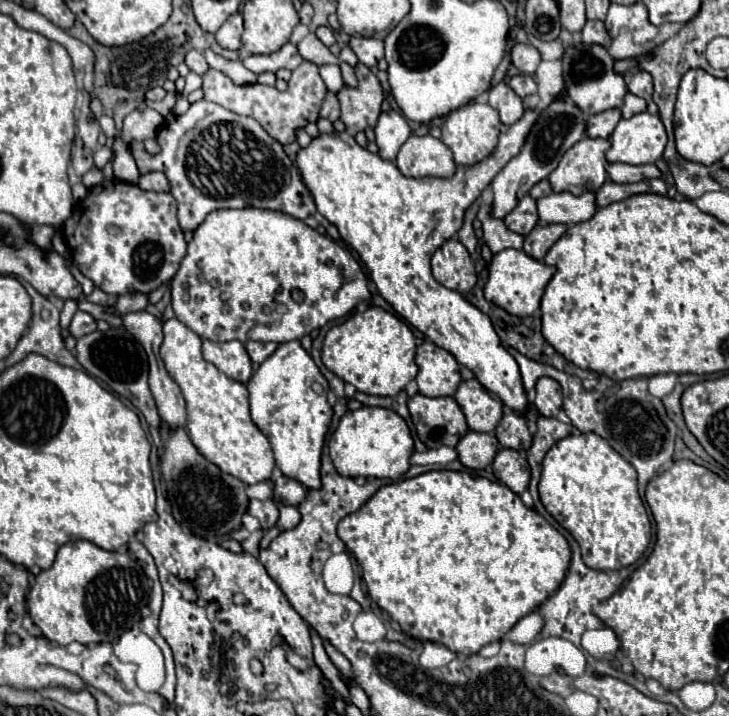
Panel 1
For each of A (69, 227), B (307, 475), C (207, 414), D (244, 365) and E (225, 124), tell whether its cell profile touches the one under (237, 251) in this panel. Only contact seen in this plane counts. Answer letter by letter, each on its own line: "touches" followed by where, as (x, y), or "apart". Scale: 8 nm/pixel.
A: touches (178, 263)
B: touches (288, 341)
C: touches (188, 328)
D: touches (224, 341)
E: touches (248, 206)

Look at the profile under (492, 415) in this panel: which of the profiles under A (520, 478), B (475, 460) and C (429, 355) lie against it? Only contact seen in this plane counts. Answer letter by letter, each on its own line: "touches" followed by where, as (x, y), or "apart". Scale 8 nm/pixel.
A: apart
B: touches (481, 431)
C: touches (457, 388)

